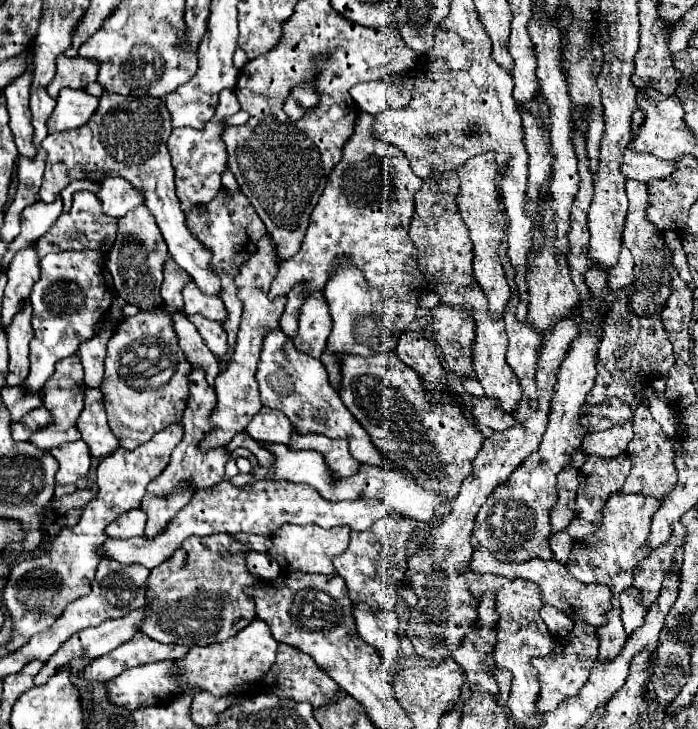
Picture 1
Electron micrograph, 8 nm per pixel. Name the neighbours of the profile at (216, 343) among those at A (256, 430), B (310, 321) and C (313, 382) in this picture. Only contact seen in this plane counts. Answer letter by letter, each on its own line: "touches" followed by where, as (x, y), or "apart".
A: apart
B: apart
C: apart

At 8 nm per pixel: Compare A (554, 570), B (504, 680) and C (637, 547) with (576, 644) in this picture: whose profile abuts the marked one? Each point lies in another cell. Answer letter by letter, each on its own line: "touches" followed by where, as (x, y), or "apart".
A: touches (586, 623)
B: apart
C: apart

